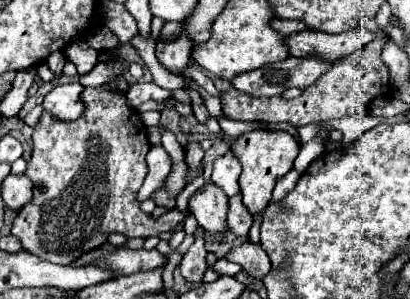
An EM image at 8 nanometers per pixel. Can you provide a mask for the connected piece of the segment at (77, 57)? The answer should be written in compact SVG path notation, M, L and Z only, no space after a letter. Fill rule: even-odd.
M70 43L66 49L64 49L68 61L72 61L78 69L78 75L86 75L94 69L94 65L98 63L98 53L86 43Z

